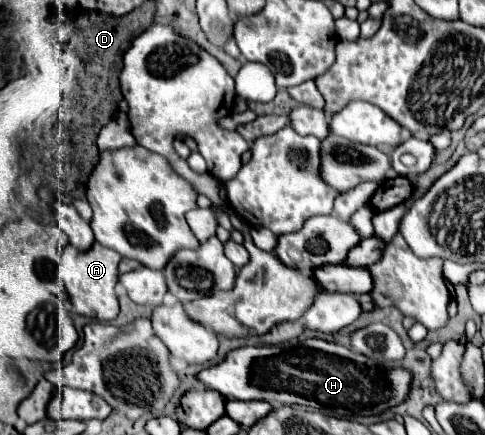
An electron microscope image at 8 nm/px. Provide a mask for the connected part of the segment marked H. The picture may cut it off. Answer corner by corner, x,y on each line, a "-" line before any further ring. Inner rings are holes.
310,338
284,346
246,346
232,350
228,358
196,374
196,380
224,398
264,400
274,406
302,404
328,416
354,418
376,416
400,404
410,386
410,372
404,368
384,368
374,360
356,354
340,344

